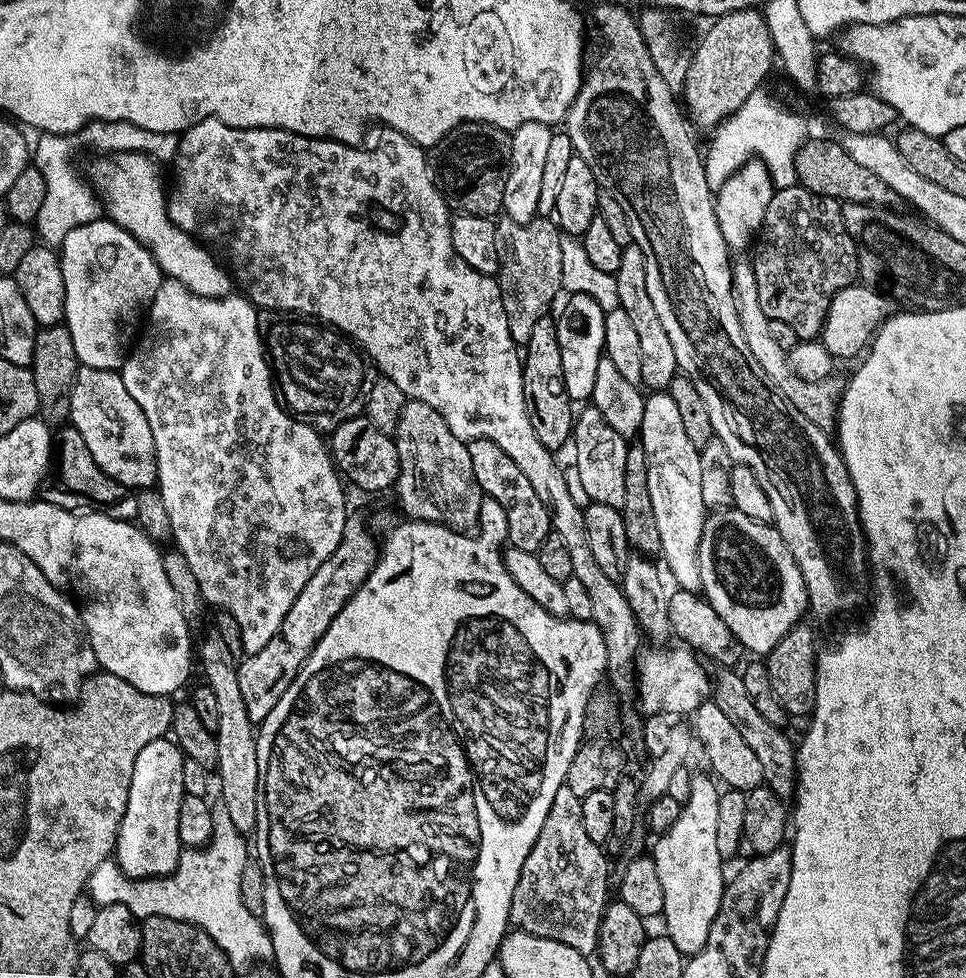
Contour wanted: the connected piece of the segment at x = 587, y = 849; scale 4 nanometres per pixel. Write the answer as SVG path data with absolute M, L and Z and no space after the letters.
M565 782L558 794L554 794L550 814L546 814L546 822L542 822L542 830L538 830L538 838L530 854L526 854L526 862L522 862L522 874L518 878L518 886L514 886L514 898L510 902L511 923L519 931L562 942L578 950L578 954L591 957L596 952L604 906L610 899L607 858L605 849L586 835L586 826L582 822L582 797L574 794Z

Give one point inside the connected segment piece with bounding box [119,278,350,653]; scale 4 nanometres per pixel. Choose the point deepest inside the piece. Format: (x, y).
(255, 502)

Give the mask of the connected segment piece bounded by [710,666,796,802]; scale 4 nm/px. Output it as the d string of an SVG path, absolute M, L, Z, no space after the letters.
M724 666L717 672L720 673L717 676L715 673L710 698L722 709L722 714L726 714L726 719L738 729L738 734L742 734L746 746L750 746L750 751L758 758L762 766L763 787L770 789L779 800L791 801L796 791L796 748L793 741L792 744L788 741L789 733L778 726L770 726L770 722L766 722L766 718L758 714L739 671Z

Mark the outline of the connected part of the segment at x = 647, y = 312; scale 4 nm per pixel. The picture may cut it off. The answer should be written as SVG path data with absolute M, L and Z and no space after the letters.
M634 243L623 245L623 249L622 266L618 266L614 275L618 286L619 308L626 310L634 331L638 333L638 343L642 350L640 384L648 390L664 390L678 374L674 346L670 346L670 334L666 334L662 327L662 322L654 311L654 302L650 302L650 293L646 290L646 254Z

